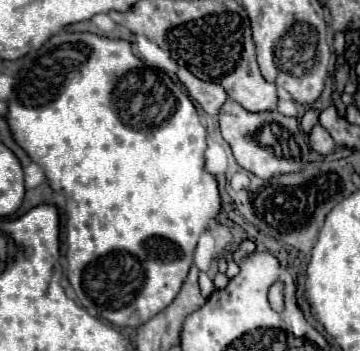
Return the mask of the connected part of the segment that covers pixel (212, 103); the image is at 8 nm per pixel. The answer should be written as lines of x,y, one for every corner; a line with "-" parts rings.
178,68
178,80
186,86
186,90
190,92
190,96
202,106
202,110
210,116
216,116
222,102
228,98
226,92
222,90
222,86
214,84
214,82
202,82
200,78
196,78
192,72
188,72
186,68

